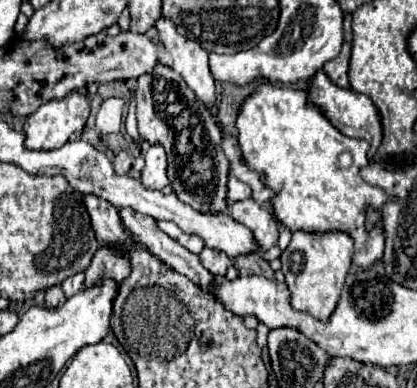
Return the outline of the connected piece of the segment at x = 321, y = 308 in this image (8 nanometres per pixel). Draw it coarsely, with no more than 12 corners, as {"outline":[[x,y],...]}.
{"outline":[[296,230],[292,308],[328,320],[352,264],[346,232]]}

